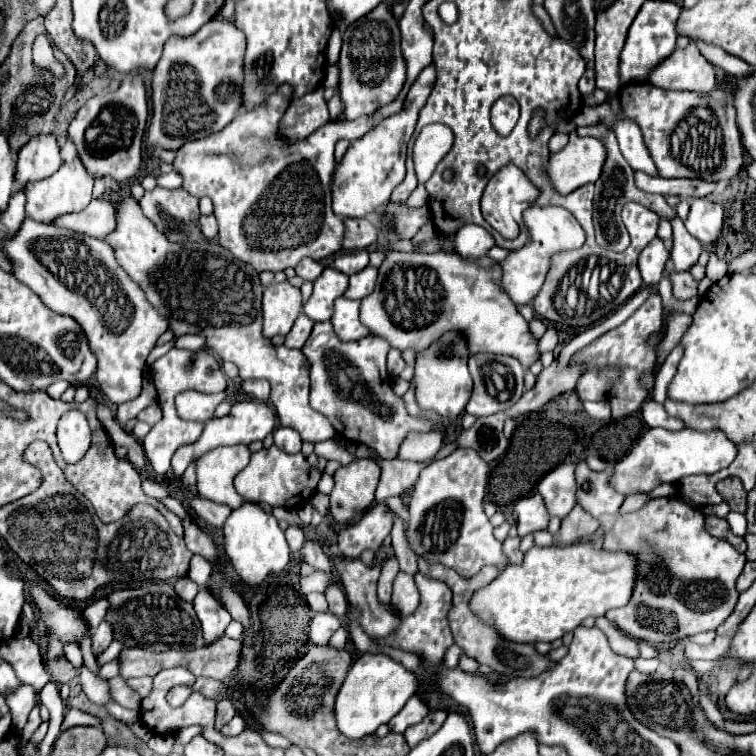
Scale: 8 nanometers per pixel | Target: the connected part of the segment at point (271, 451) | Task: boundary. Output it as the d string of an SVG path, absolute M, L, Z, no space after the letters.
M270 446L250 456L250 464L236 478L236 490L248 502L264 502L274 508L298 508L314 494L318 480L320 472L312 470L302 454L286 454L278 446Z

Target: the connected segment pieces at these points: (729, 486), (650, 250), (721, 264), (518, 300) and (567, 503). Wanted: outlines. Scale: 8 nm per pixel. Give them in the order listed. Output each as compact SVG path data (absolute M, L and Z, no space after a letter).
M738 478L720 480L718 482L718 492L732 510L736 510L736 512L746 510L746 490L742 488L742 482Z
M658 236L640 252L638 266L640 266L640 274L642 274L644 284L658 284L660 282L668 256L670 254L664 248L662 238L658 238Z
M711 253L706 265L706 276L713 282L723 278L728 272L728 264L718 258L716 254Z
M530 206L524 212L524 220L526 220L526 226L530 230L530 240L526 242L524 248L510 252L508 258L500 262L502 272L504 272L502 274L502 288L504 288L504 292L510 294L512 302L516 306L534 302L534 298L538 296L538 292L544 284L544 278L546 278L546 272L550 266L550 256L554 252L580 248L586 240L586 234L582 232L582 226L574 220L574 216L568 210L558 208L558 206L546 206L546 208Z
M560 464L552 472L548 472L538 482L538 492L544 498L544 504L550 516L564 518L576 506L576 464Z

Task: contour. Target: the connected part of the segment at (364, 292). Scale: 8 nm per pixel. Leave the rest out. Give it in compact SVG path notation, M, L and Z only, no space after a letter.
M366 266L362 272L352 274L350 276L350 284L348 284L344 296L346 298L352 298L352 300L360 300L360 298L368 296L374 290L376 274L378 274L378 270L372 268L372 266Z

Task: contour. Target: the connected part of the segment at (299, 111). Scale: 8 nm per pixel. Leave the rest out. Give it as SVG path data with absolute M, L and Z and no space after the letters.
M312 92L302 96L302 100L294 100L294 104L288 106L280 122L280 132L288 140L306 138L326 122L330 122L326 100L322 92Z

